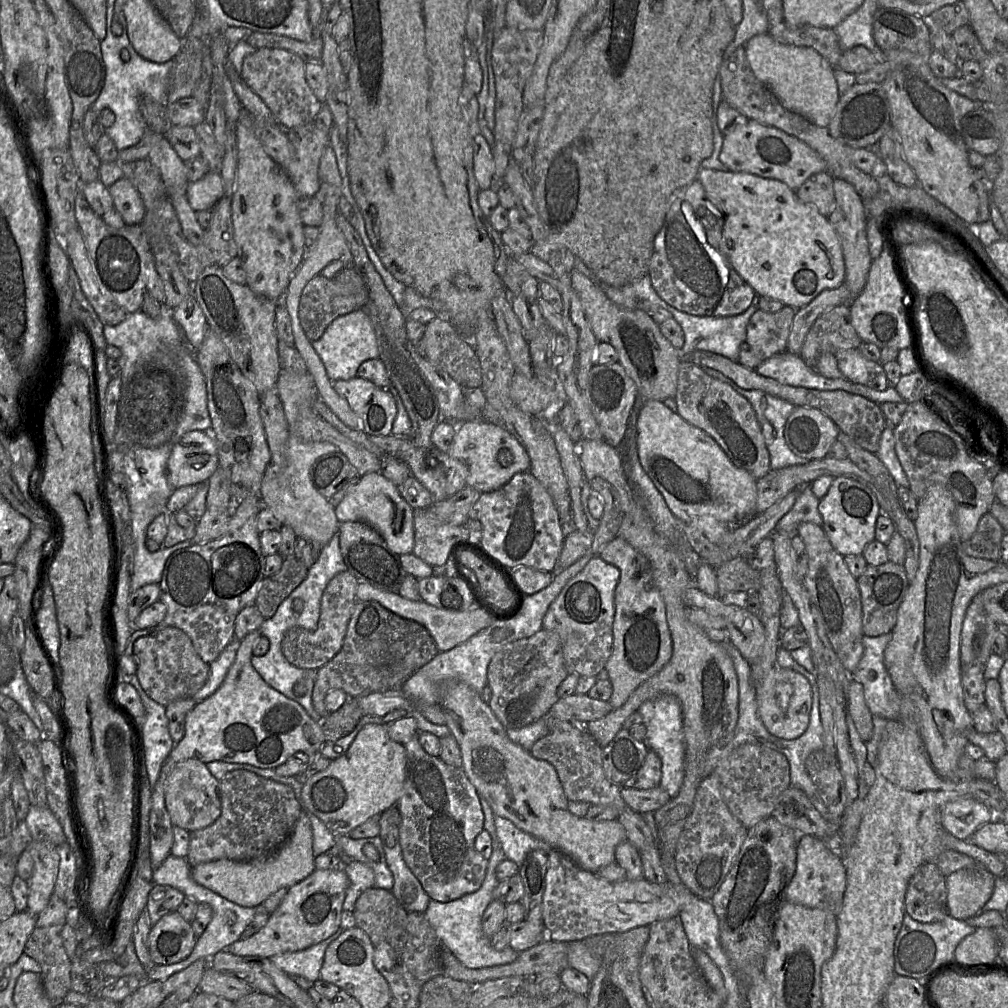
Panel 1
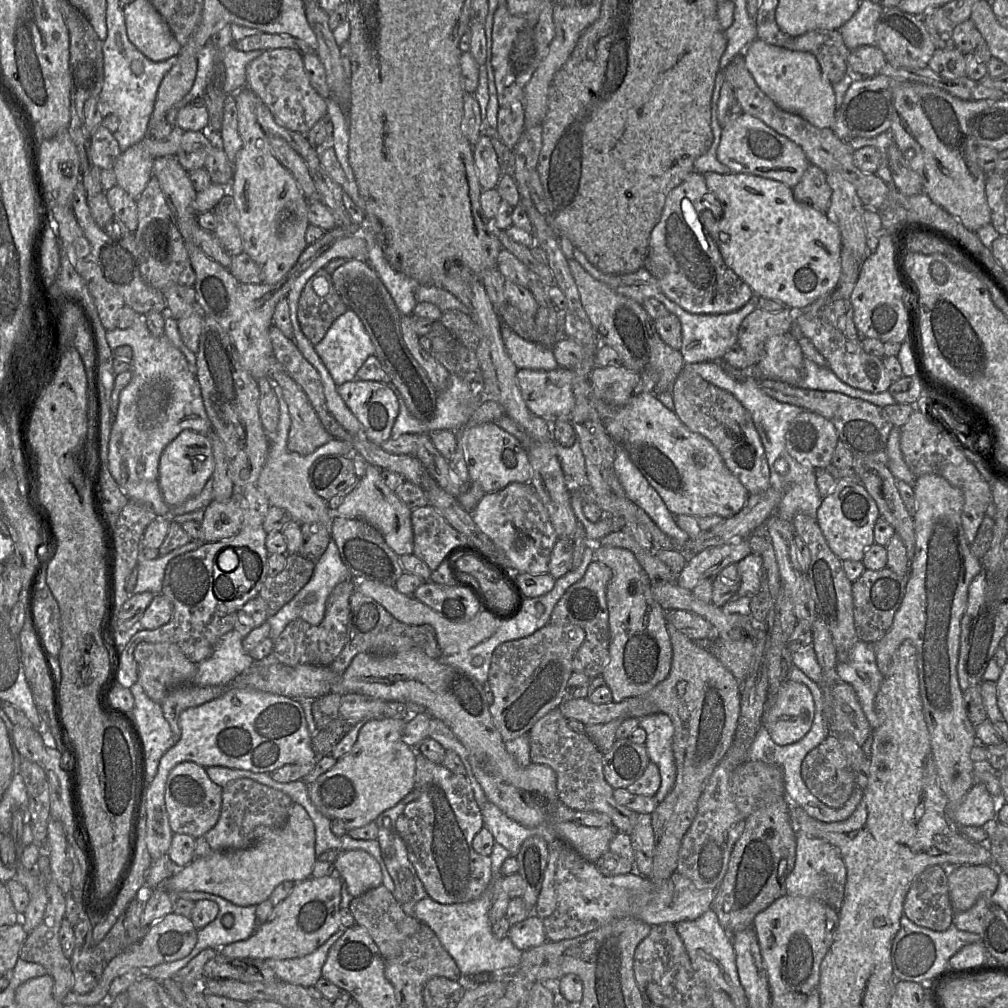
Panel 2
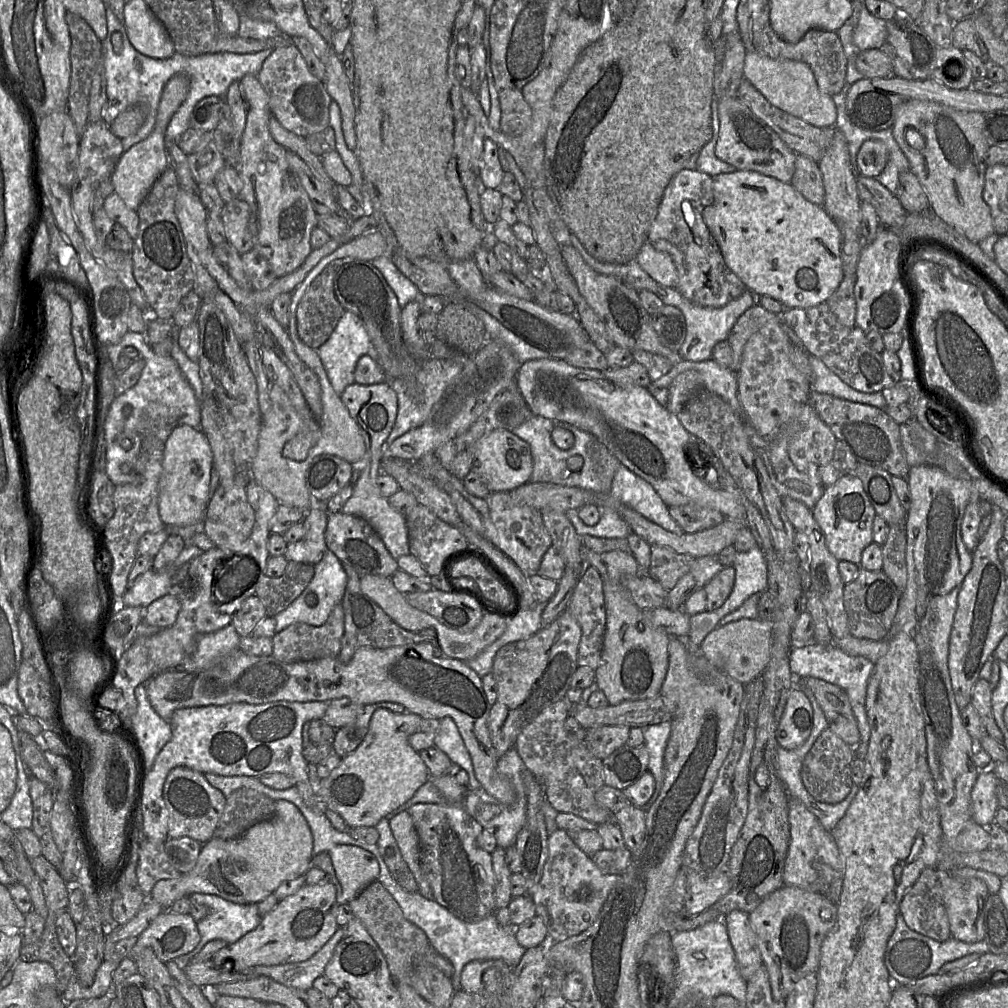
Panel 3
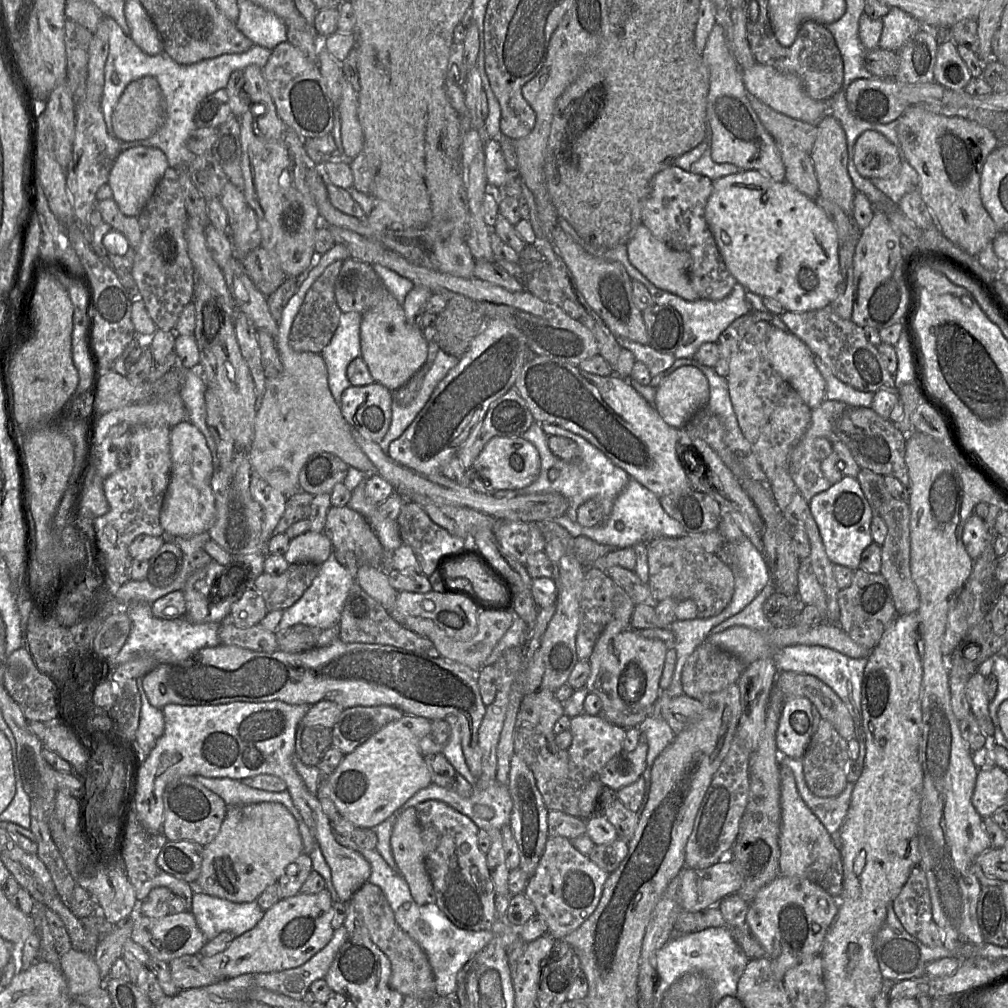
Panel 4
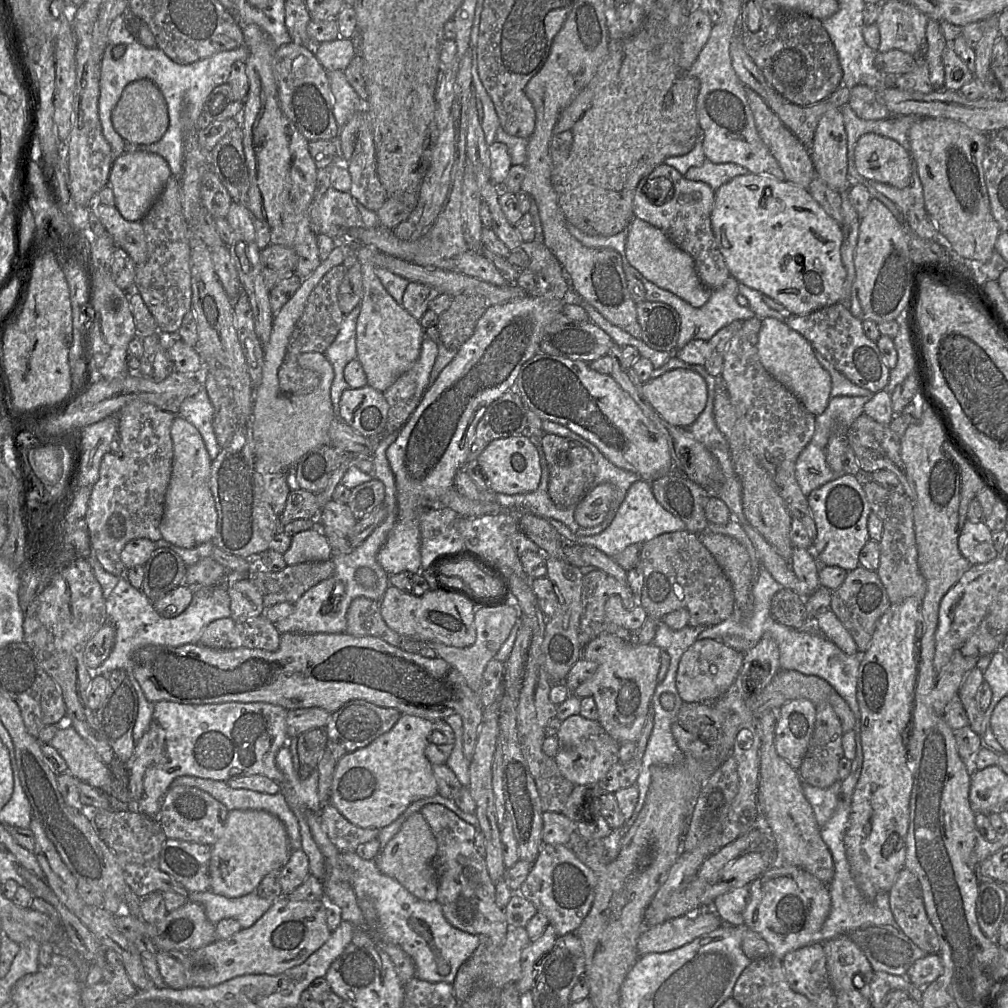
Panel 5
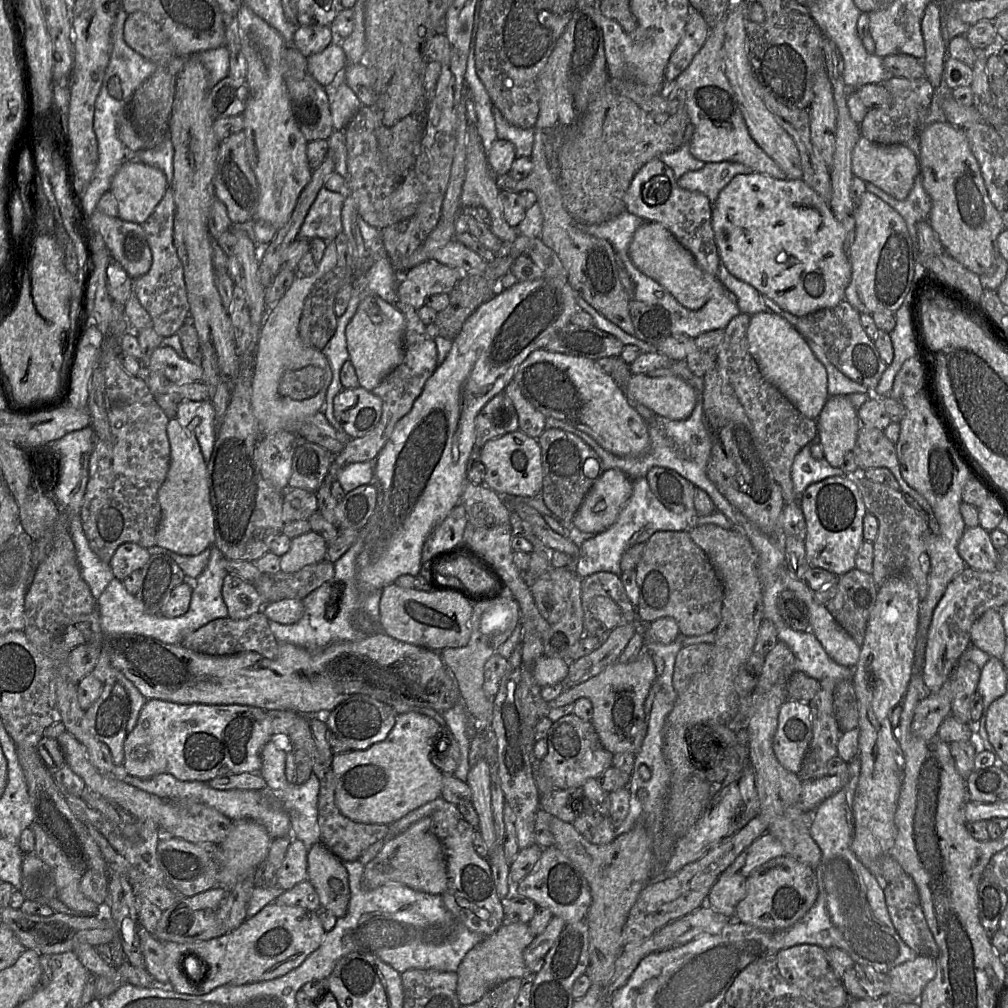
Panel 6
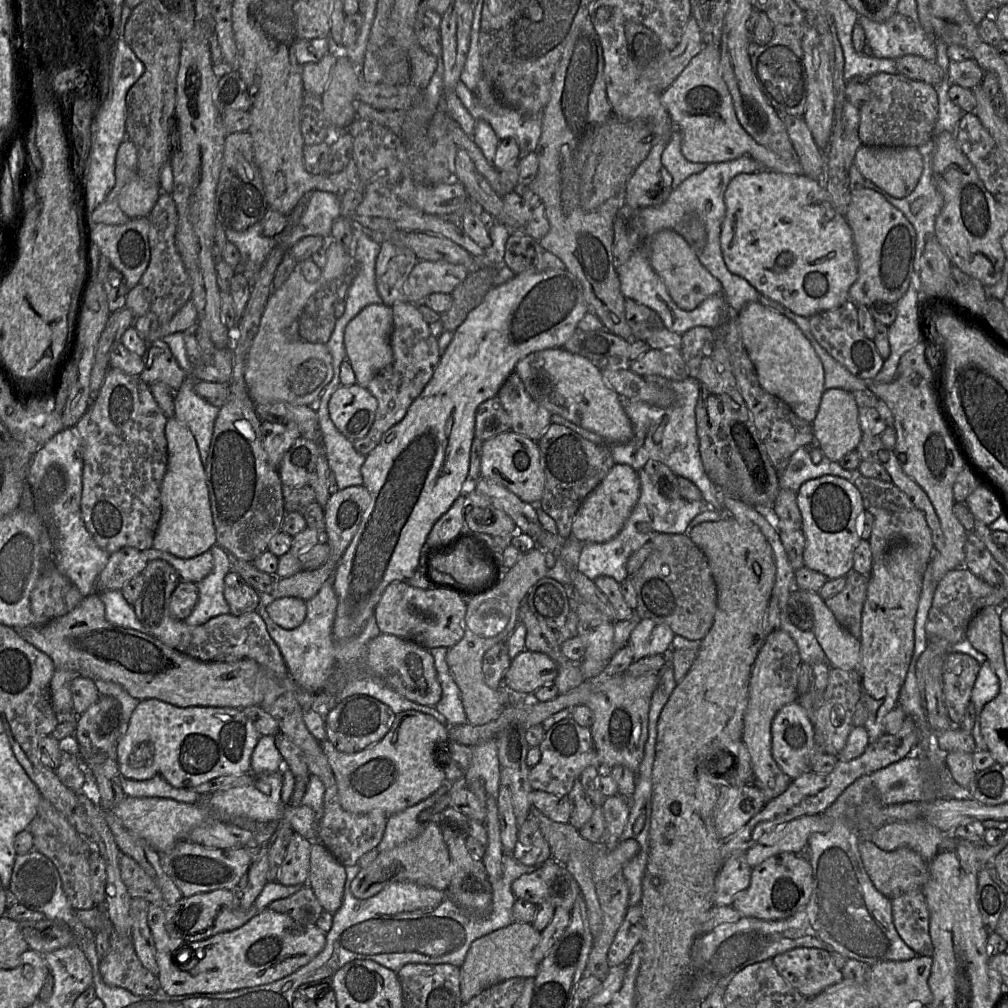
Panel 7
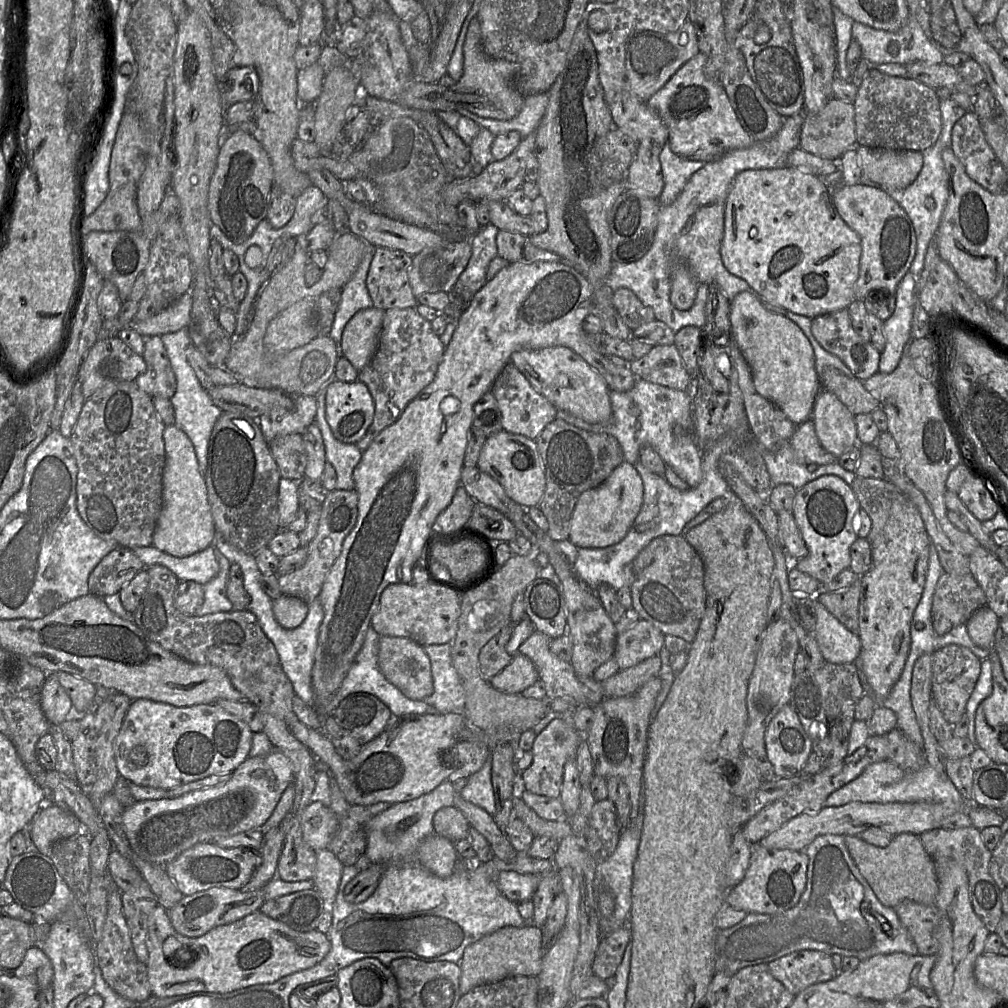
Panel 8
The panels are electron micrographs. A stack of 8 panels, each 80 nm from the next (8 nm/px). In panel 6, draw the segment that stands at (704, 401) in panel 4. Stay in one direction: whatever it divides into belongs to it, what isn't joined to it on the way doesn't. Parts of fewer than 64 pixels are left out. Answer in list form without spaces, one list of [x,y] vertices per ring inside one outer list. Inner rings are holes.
[[[632,374],[623,390],[632,403],[644,405],[655,415],[670,420],[688,418],[696,406],[694,389],[676,376],[652,378]]]

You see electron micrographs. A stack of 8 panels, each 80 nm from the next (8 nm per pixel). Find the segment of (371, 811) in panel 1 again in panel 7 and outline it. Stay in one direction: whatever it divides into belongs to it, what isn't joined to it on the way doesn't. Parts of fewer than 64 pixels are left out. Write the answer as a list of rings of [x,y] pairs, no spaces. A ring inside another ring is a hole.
[[[409,710],[397,714],[388,733],[380,741],[364,750],[351,754],[342,753],[328,739],[320,742],[320,745],[334,773],[340,803],[344,810],[362,814],[381,809],[387,815],[391,815],[421,802],[445,783],[445,773],[437,764],[435,756],[439,747],[448,740],[448,724],[440,723],[431,715]]]

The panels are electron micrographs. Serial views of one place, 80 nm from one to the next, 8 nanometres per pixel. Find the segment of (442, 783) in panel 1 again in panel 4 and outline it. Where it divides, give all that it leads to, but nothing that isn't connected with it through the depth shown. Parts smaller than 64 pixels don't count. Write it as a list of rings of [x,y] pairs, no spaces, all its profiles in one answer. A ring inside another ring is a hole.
[[[428,800],[419,803],[415,806],[415,810],[422,827],[435,828],[439,833],[438,846],[427,856],[425,861],[436,895],[435,903],[458,928],[472,931],[492,930],[496,921],[504,919],[499,917],[496,909],[496,891],[488,869],[487,856],[478,847],[480,828],[468,816],[441,801]]]

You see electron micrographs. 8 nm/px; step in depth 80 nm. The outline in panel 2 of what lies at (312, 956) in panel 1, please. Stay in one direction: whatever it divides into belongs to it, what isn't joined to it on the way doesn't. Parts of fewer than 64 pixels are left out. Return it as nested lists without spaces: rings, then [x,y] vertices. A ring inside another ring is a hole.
[[[339,928],[324,944],[306,956],[281,960],[267,959],[265,963],[275,972],[276,977],[283,982],[299,985],[304,988],[315,986],[317,981],[322,977],[321,971],[327,959],[329,949],[344,934],[345,930]]]

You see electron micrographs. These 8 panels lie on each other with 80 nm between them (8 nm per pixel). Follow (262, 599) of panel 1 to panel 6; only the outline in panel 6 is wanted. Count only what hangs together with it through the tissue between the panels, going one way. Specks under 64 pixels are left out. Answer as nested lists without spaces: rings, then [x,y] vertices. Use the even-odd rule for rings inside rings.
[[[323,560],[296,572],[262,573],[253,584],[262,596],[264,606],[282,599],[302,600],[322,584],[332,582],[334,574],[334,563]]]

